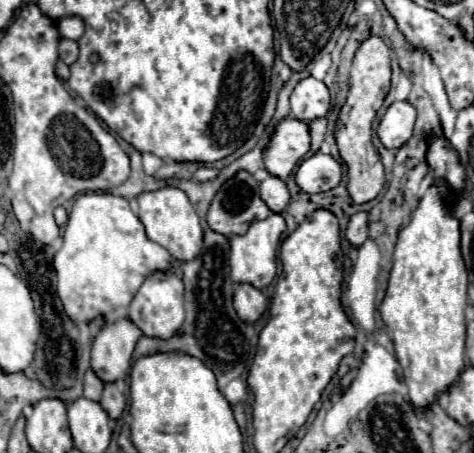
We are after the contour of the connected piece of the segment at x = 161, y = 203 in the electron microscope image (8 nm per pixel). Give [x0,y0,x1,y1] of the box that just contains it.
[137,185,203,261]

